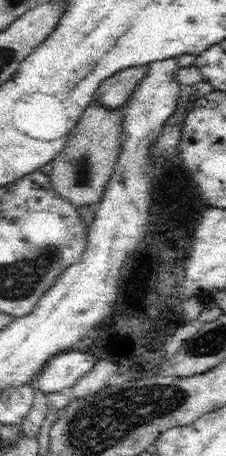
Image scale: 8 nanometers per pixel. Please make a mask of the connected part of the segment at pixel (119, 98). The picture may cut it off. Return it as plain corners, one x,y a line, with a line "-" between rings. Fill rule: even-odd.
139,63
120,68
110,74
96,90
95,98
109,108
119,108
133,97
143,78
149,72
149,63

